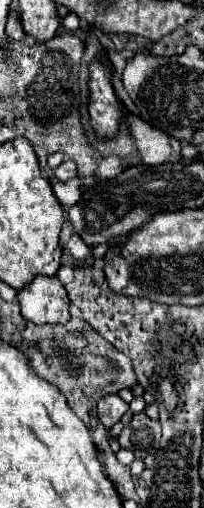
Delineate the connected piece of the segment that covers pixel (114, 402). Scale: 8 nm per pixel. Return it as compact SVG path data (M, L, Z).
M111 394L111 396L105 396L101 398L97 410L99 410L99 420L103 422L105 428L111 428L113 424L117 424L121 420L121 416L127 412L127 404L117 396L117 394Z

